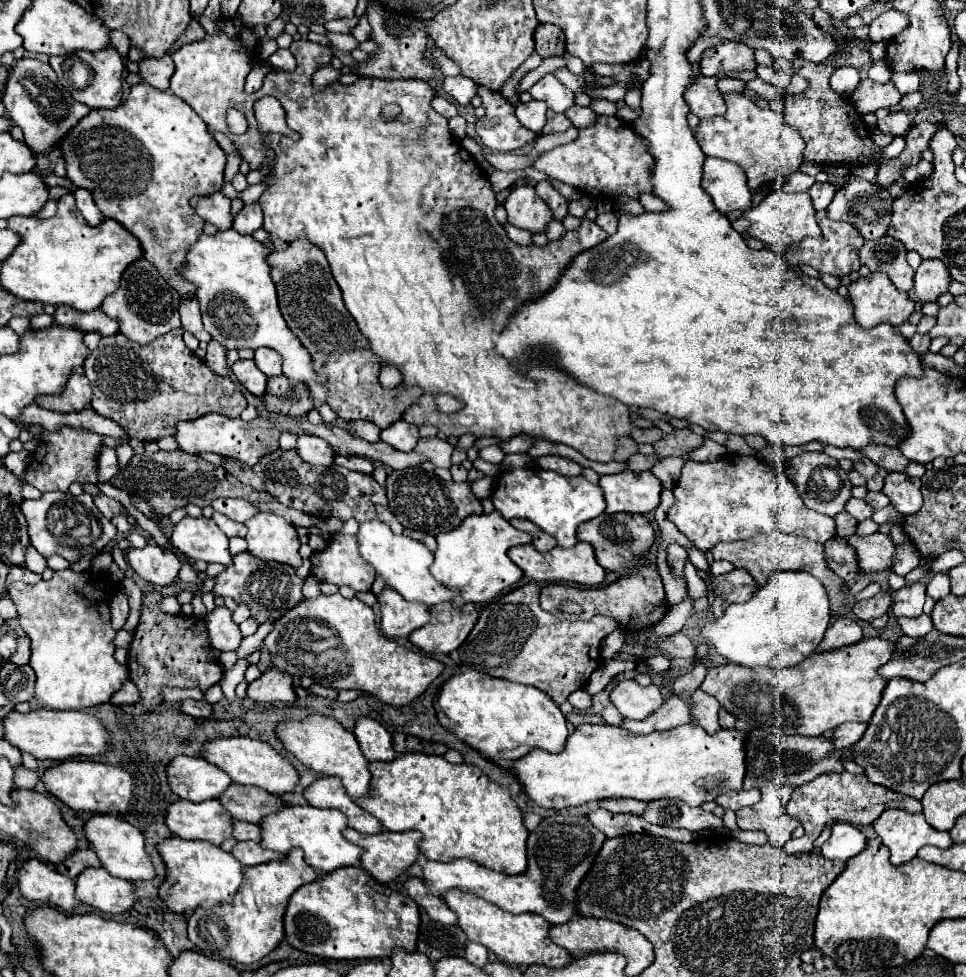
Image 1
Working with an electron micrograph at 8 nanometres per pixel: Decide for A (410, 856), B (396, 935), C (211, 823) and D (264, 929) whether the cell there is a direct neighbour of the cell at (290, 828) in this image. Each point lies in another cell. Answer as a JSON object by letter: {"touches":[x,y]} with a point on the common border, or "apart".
{"A":{"touches":[353,843]},"B":{"touches":[340,867]},"C":"apart","D":{"touches":[303,856]}}

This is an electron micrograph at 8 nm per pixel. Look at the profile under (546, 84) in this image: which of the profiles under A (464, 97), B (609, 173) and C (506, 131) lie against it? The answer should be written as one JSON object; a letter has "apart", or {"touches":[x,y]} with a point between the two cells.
{"A":"apart","B":"apart","C":"apart"}

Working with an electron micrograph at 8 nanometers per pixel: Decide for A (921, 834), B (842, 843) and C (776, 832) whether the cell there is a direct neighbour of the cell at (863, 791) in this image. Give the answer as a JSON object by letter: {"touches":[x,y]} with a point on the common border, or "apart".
{"A":{"touches":[895,808]},"B":{"touches":[846,822]},"C":{"touches":[796,818]}}

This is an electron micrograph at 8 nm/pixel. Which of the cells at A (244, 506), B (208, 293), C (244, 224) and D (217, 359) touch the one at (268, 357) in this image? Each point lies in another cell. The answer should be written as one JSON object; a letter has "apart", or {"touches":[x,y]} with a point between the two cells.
{"A":"apart","B":{"touches":[275,351]},"C":"apart","D":"apart"}

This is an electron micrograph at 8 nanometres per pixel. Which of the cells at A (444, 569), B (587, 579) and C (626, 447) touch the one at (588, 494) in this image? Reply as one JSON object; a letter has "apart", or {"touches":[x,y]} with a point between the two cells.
{"A":{"touches":[501,514]},"B":{"touches":[567,547]},"C":"apart"}

